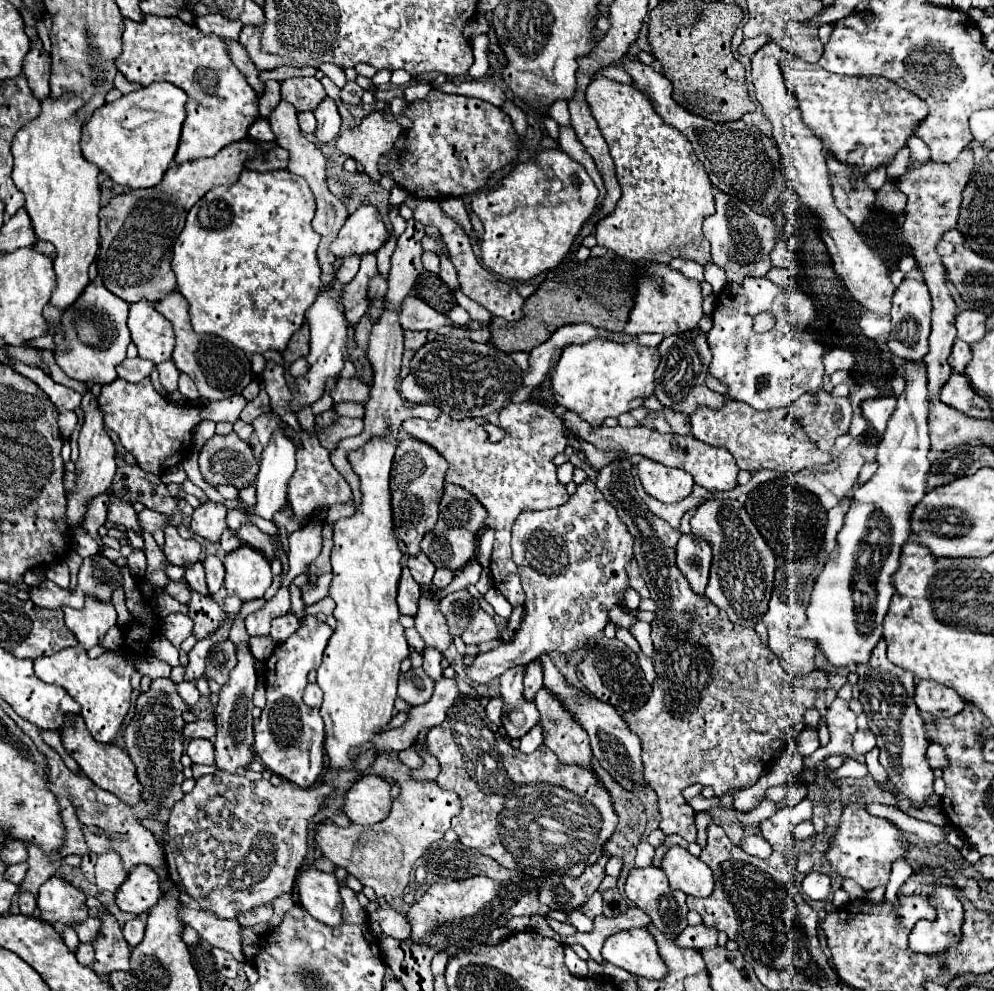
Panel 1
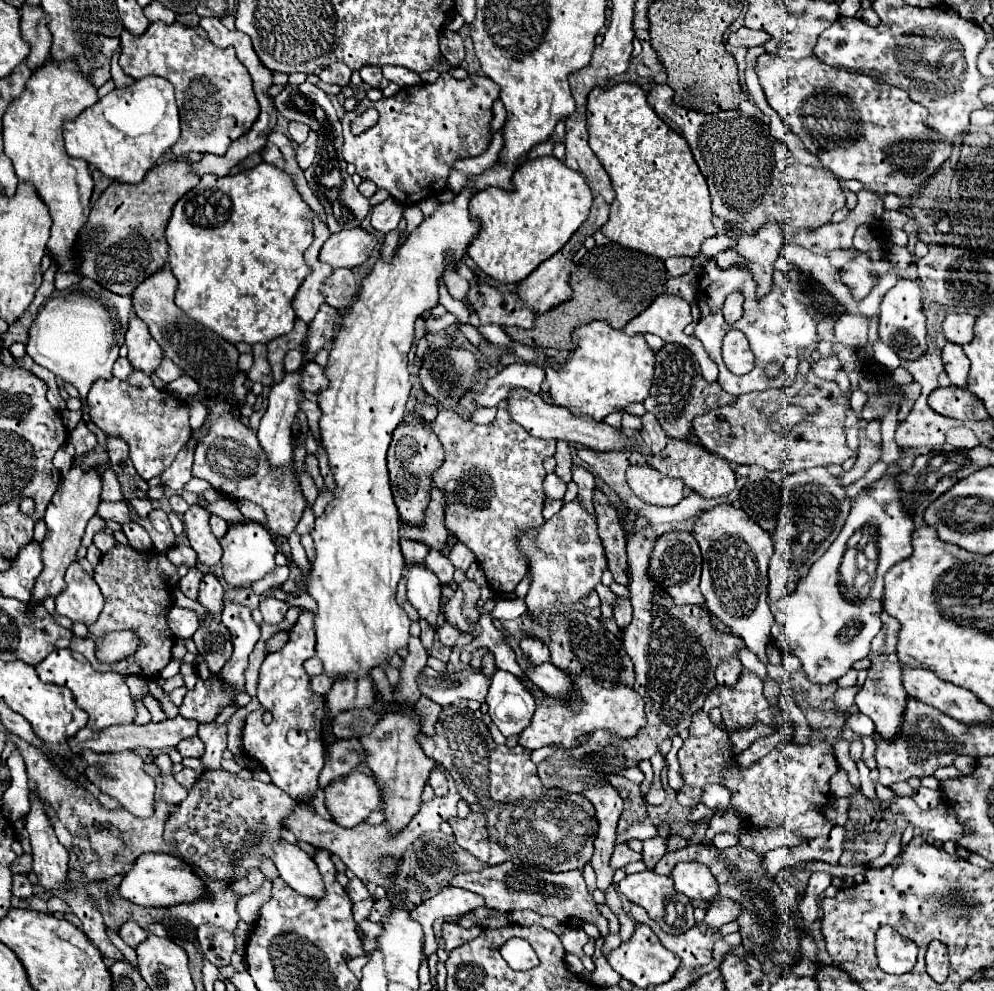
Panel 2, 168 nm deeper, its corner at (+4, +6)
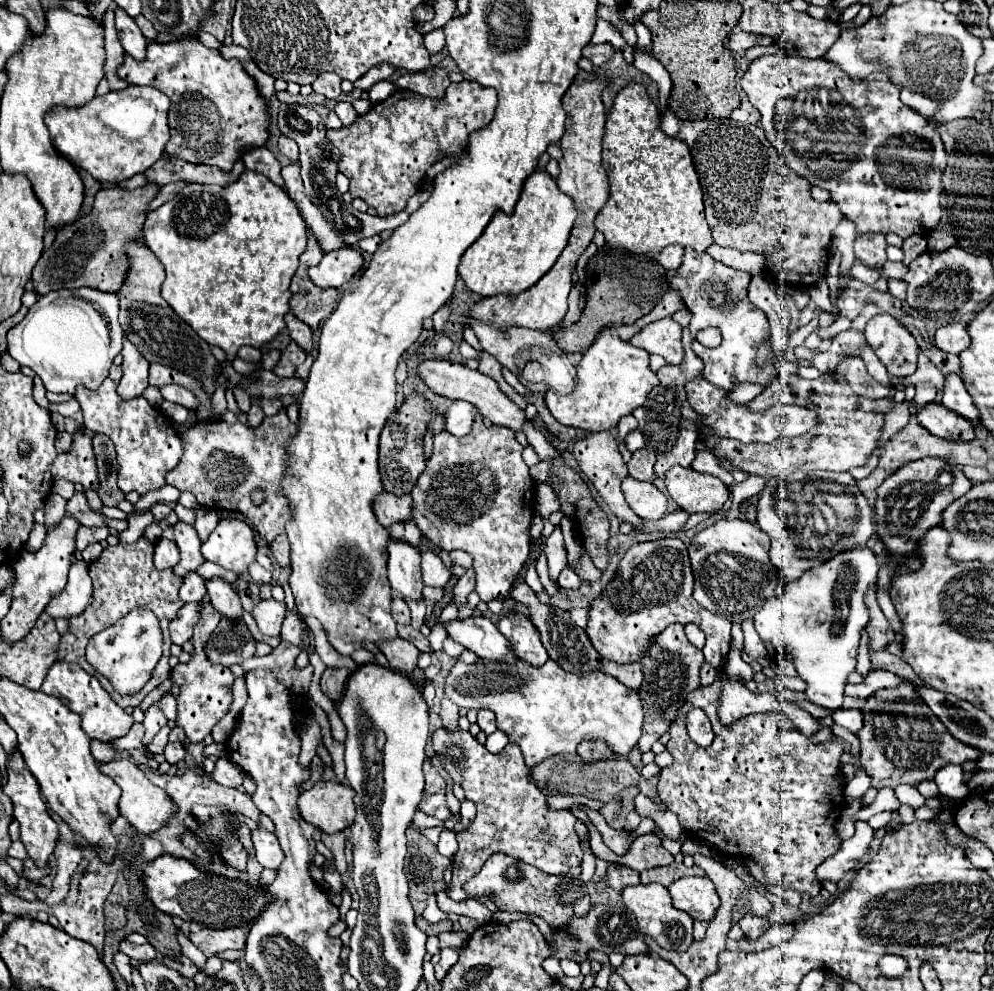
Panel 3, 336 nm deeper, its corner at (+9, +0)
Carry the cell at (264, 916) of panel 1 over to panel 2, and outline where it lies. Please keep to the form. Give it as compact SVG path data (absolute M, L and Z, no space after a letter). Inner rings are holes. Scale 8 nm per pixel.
M251 870L245 878L241 878L241 880L237 880L237 882L233 884L233 890L237 892L239 898L243 898L243 896L259 890L263 882L265 882L265 876L263 876L259 870Z

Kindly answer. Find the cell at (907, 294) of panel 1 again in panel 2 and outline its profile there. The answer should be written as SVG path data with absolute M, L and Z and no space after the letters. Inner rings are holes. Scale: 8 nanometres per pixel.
M901 278L885 296L881 302L879 312L879 338L899 354L903 360L915 360L927 350L927 328L925 328L925 314L923 314L923 302L921 302L921 288L915 280Z

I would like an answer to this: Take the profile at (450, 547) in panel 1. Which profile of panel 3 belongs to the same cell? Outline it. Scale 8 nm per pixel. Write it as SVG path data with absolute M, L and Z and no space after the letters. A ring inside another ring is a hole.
M382 490L382 494L374 498L374 514L384 528L390 528L390 524L394 522L410 520L412 518L412 498L410 494L396 496L396 494L386 494L386 490Z

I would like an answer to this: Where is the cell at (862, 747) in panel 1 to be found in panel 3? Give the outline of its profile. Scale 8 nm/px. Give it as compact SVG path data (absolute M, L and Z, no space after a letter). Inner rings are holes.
M840 708L840 710L832 712L832 720L834 720L836 724L848 728L848 730L854 732L854 734L856 734L856 730L862 728L862 712L856 710L856 708L850 708L850 710Z

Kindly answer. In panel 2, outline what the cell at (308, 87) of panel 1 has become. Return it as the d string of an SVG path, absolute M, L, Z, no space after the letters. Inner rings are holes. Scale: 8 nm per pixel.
M303 82L299 86L287 84L283 88L283 92L279 96L275 96L273 100L275 100L277 110L287 120L303 122L303 124L307 124L311 130L315 130L319 134L317 156L315 156L313 164L305 170L305 180L309 182L313 194L319 198L321 206L325 208L327 226L331 228L331 232L339 232L339 230L345 230L345 228L359 226L361 220L369 212L369 200L357 190L351 176L347 174L347 162L345 162L345 158L341 154L341 146L343 146L341 122L337 118L337 112L335 112L333 104L331 104L331 100L327 98L327 94L321 88L317 88L315 84Z

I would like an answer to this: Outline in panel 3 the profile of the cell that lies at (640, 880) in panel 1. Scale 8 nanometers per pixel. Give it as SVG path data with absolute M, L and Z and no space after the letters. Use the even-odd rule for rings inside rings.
M660 884L626 886L622 890L622 898L624 898L626 908L634 912L640 932L654 938L658 942L658 946L662 946L666 950L676 950L676 952L684 952L690 948L690 942L694 942L694 938L692 938L692 922L694 920L672 906L668 888L662 888Z

